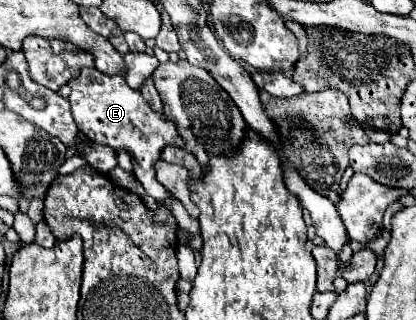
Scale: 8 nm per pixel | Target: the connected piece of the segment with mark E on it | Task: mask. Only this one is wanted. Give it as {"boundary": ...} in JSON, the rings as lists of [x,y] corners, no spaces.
{"boundary":[[[83,68],[83,72],[69,82],[69,88],[71,88],[71,94],[69,94],[69,104],[71,104],[71,116],[79,128],[81,134],[85,134],[91,142],[99,142],[103,146],[109,146],[113,150],[127,150],[127,154],[131,156],[133,160],[133,170],[135,170],[135,176],[137,180],[141,182],[141,186],[145,188],[147,196],[163,202],[165,198],[169,198],[171,194],[155,180],[155,170],[153,170],[153,164],[161,158],[161,150],[165,146],[183,146],[183,140],[175,128],[175,124],[171,124],[169,120],[165,120],[163,116],[155,114],[149,106],[147,106],[147,100],[143,100],[141,92],[129,88],[129,84],[121,78],[121,76],[107,76],[103,72],[99,72],[97,68]]]}

